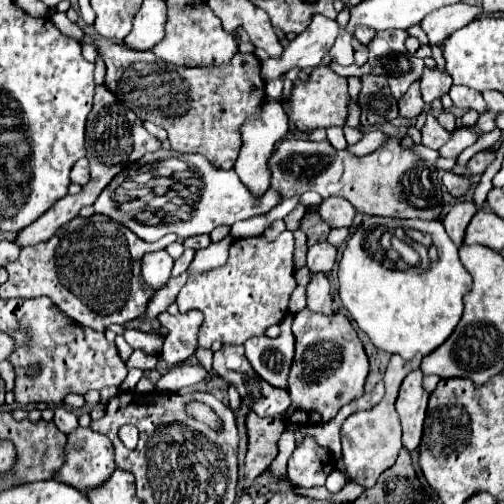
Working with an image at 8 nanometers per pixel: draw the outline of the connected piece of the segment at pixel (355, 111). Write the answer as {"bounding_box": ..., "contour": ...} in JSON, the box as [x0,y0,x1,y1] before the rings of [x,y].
{"bounding_box":[347,98,359,128],"contour":[[[349,98],[349,104],[347,104],[347,126],[359,128],[359,106],[353,98]]]}

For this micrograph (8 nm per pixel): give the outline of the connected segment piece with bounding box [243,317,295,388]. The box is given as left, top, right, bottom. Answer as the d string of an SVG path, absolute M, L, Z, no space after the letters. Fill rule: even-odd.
M285 317L279 323L280 334L277 338L251 338L245 346L245 356L251 362L253 370L271 386L285 388L289 366L293 360L293 317Z

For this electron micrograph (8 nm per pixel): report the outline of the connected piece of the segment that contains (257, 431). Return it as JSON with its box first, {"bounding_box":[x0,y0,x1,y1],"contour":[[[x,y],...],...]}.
{"bounding_box":[245,412,285,488],"contour":[[[249,412],[247,416],[247,430],[249,430],[249,450],[247,450],[247,458],[245,458],[245,476],[247,476],[247,484],[245,488],[249,488],[249,484],[253,482],[253,478],[257,474],[261,474],[263,470],[269,468],[269,464],[275,460],[277,456],[277,440],[281,436],[281,432],[285,430],[285,422],[275,416],[275,418],[259,418],[257,414]]]}

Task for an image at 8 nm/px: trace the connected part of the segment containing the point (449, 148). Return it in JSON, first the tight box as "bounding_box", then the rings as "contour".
{"bounding_box":[439,130,477,158],"contour":[[[457,130],[457,132],[453,134],[453,138],[451,138],[445,146],[439,148],[439,156],[441,156],[441,158],[457,158],[467,146],[475,144],[475,140],[477,140],[477,136],[475,136],[473,132]]]}

